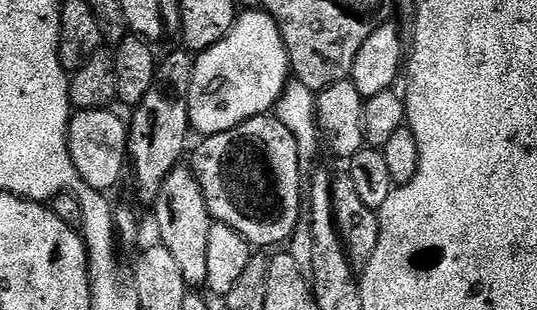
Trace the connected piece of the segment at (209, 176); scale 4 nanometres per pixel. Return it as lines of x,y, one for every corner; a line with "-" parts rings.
266,114
251,118
226,132
206,136
200,142
202,144
193,152
191,171
214,221
231,226
231,230
239,233
254,249
276,249
284,245
303,218
303,169
292,132
277,120
276,115

